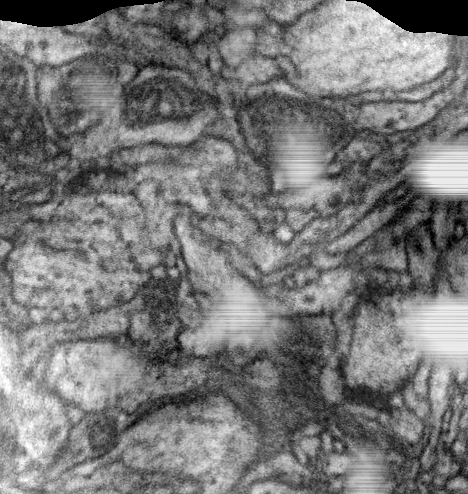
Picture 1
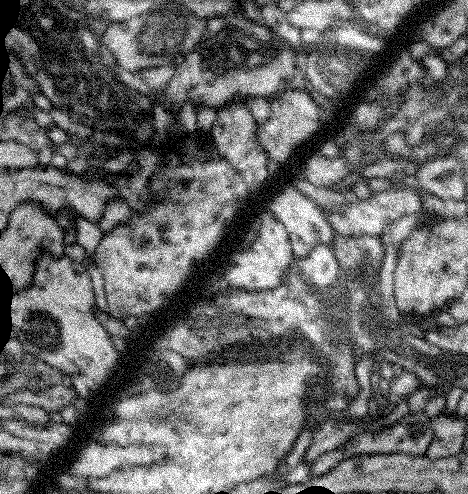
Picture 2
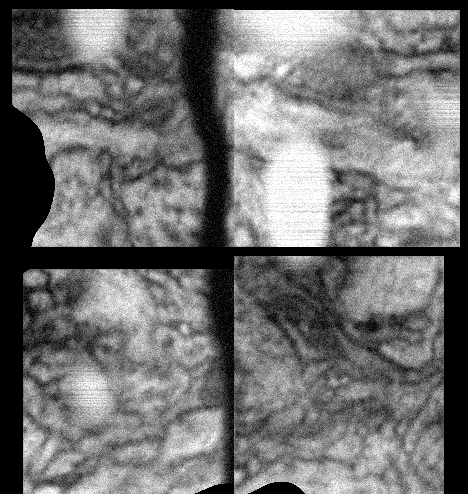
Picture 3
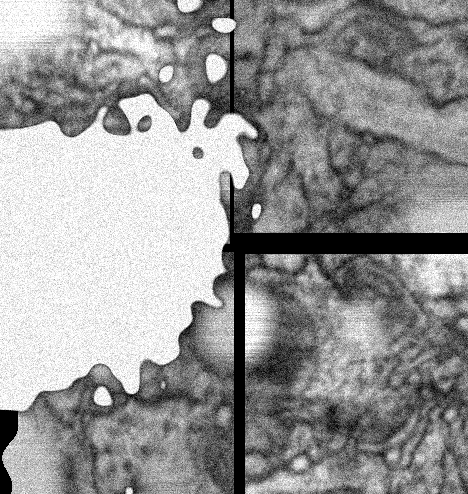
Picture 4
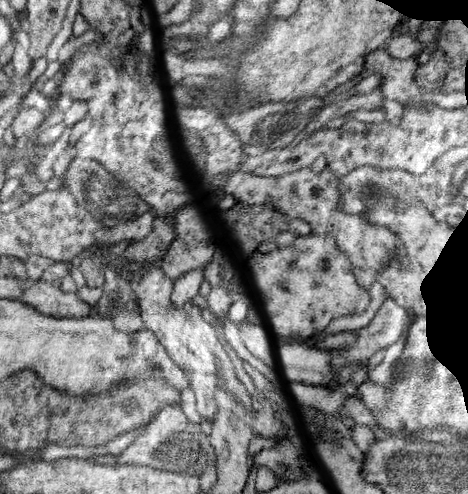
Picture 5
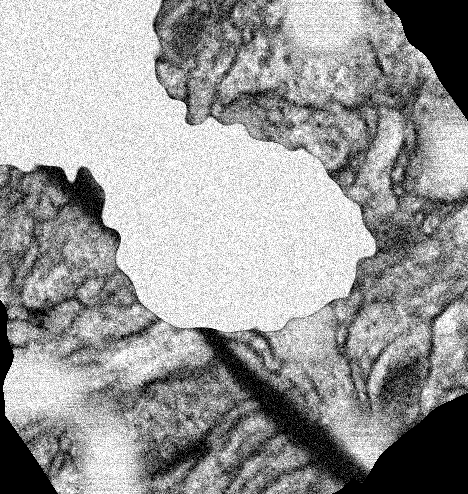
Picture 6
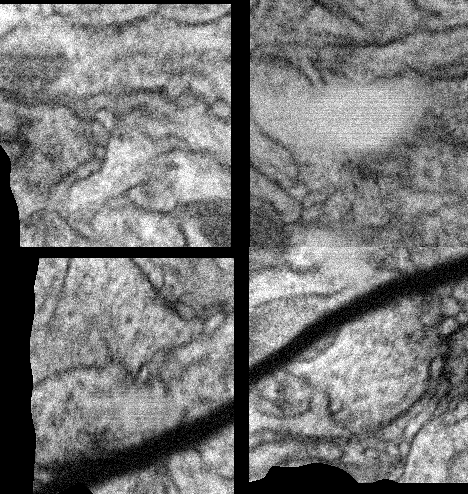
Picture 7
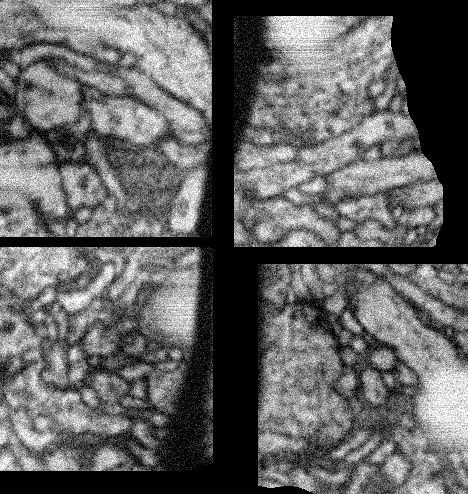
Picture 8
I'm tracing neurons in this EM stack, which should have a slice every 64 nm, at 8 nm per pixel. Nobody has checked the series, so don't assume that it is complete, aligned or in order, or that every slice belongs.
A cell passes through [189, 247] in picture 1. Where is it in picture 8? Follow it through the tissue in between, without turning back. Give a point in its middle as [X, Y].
[174, 54]

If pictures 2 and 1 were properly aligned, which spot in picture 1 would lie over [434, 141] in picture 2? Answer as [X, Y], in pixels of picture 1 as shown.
[382, 207]

